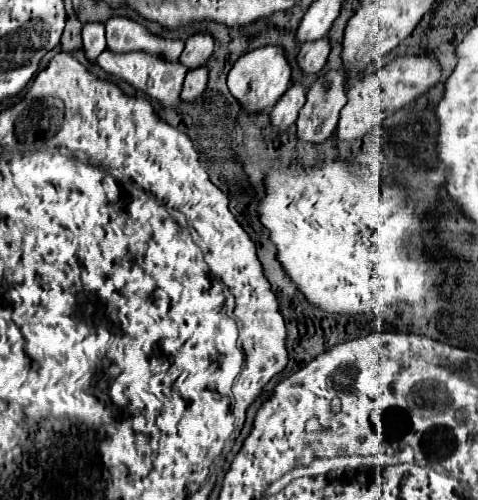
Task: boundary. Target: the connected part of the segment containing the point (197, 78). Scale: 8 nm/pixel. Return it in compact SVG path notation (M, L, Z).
M205 67L193 69L193 71L187 73L187 77L185 77L183 91L181 91L181 99L183 99L185 103L193 103L193 101L197 101L197 97L205 91L205 87L207 87L207 69L205 69Z

